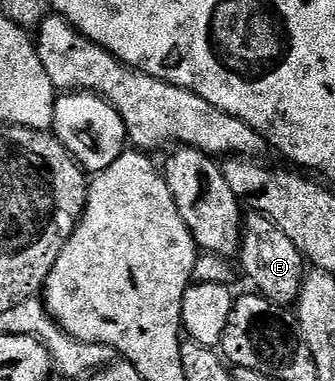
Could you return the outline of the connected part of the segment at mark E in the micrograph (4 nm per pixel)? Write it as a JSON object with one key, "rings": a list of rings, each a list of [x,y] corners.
{"rings":[[[252,212],[247,215],[246,229],[242,239],[242,259],[248,266],[252,266],[252,278],[256,281],[255,289],[271,302],[281,304],[295,303],[300,297],[300,290],[304,287],[306,277],[306,259],[296,247],[294,240],[282,232],[266,215]]]}

